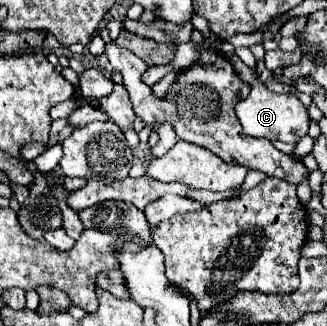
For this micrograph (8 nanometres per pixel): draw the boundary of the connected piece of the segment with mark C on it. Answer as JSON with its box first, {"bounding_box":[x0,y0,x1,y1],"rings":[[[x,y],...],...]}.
{"bounding_box":[236,82,308,144],"rings":[[[256,82],[250,86],[248,98],[240,100],[236,106],[236,116],[248,136],[266,138],[266,140],[280,140],[296,144],[304,134],[308,134],[308,112],[296,96],[276,94],[268,90],[264,84]]]}

